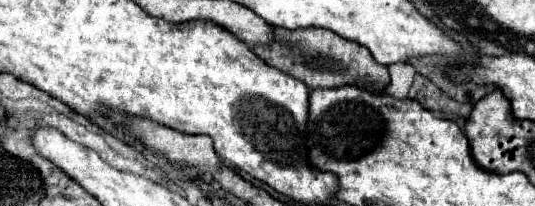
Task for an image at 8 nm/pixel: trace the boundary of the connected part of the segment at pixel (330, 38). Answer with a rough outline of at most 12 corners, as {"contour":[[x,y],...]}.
{"contour":[[276,30],[254,48],[268,66],[314,88],[366,78],[382,92],[388,68],[330,30]]}

